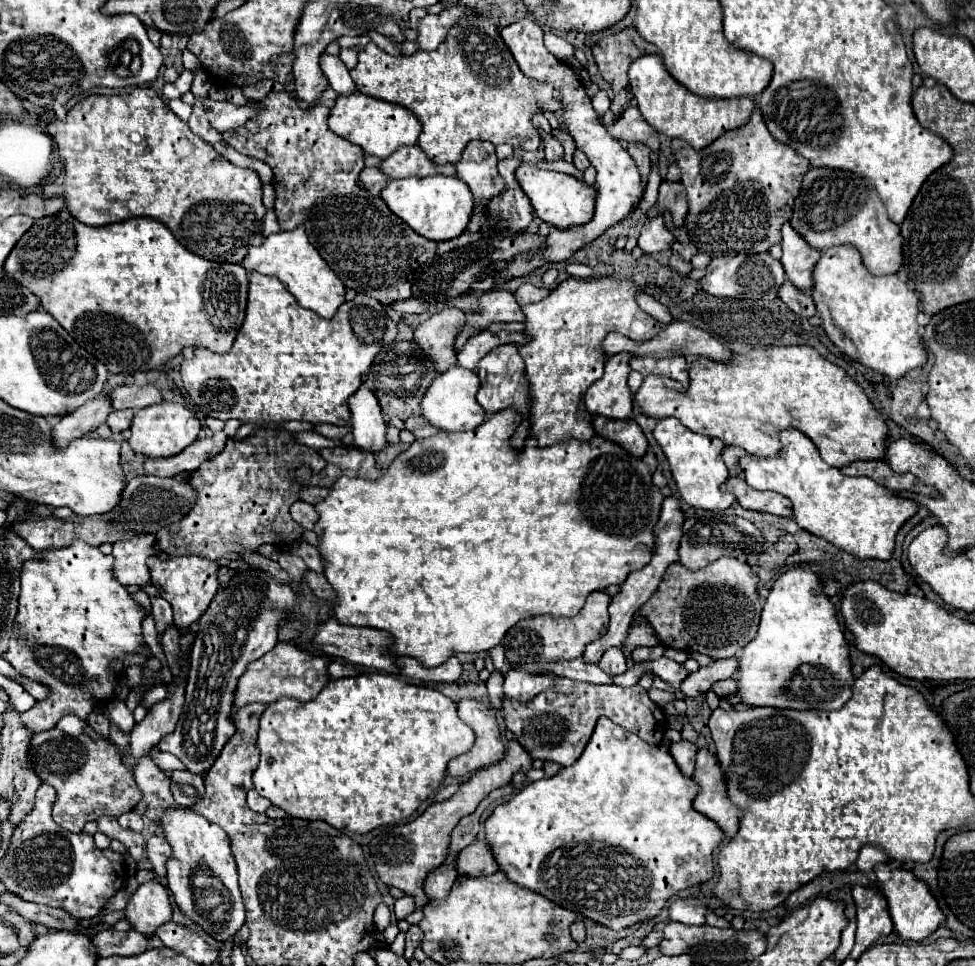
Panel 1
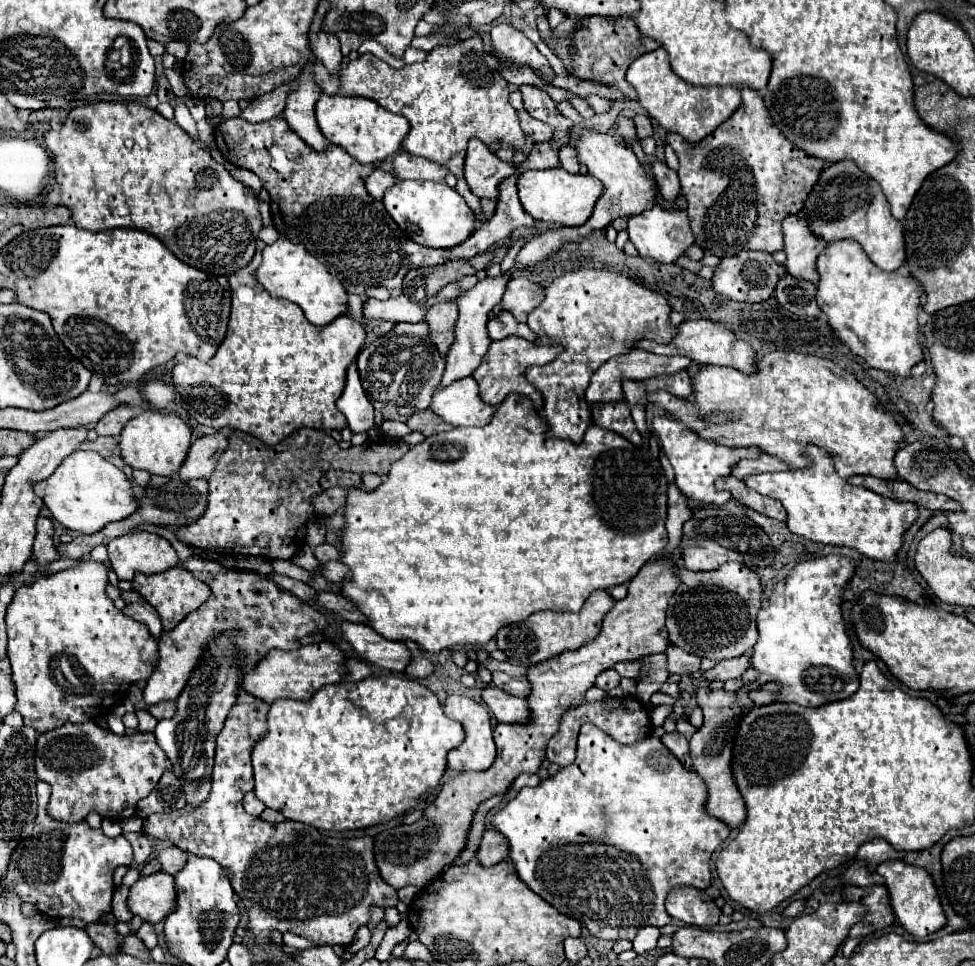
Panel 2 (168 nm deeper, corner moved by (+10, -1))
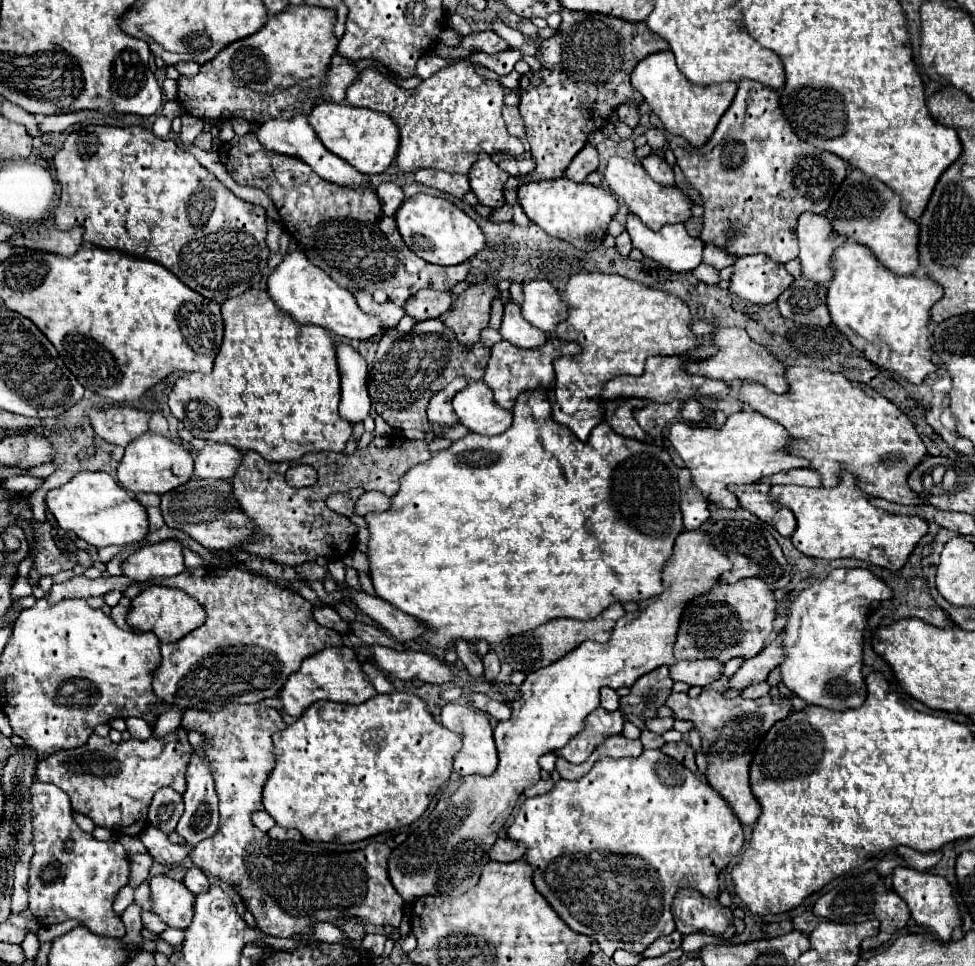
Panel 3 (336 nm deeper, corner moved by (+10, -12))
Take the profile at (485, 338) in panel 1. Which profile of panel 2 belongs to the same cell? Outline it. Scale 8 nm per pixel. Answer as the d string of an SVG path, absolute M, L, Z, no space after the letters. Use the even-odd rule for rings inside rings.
M500 312L496 318L490 319L487 324L487 330L492 340L504 338L504 336L512 336L512 334L516 334L520 338L526 338L530 342L536 340L536 334L530 332L528 324L516 322L510 312Z

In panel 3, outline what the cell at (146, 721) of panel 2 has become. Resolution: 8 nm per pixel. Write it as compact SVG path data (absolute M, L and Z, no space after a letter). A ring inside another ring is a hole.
M178 707L166 709L166 713L162 713L156 721L156 725L152 727L152 735L154 737L166 737L170 733L174 733L180 727L180 719L182 719L182 711Z

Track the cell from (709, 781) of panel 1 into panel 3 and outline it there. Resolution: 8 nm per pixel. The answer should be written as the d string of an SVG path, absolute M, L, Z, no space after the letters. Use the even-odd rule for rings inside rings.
M704 689L694 699L688 697L686 693L672 693L666 699L666 705L674 711L676 719L692 721L694 727L700 731L702 753L706 753L706 761L708 761L708 769L706 769L708 785L732 807L734 815L742 825L754 825L760 815L760 807L748 785L748 765L752 753L762 741L762 735L778 719L784 719L790 713L792 703L774 699L770 695L760 699L742 699L742 697L724 699L722 693Z

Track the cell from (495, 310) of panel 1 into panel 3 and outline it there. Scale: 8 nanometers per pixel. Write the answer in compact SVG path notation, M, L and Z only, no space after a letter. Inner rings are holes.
M530 281L522 287L522 291L524 301L520 303L520 313L530 325L550 333L550 327L554 327L558 319L566 317L560 293L548 281Z

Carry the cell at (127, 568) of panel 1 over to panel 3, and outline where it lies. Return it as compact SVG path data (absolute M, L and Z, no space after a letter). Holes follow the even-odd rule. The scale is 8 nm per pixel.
M174 539L144 545L122 561L122 573L136 581L146 583L154 579L168 579L184 571L182 547Z

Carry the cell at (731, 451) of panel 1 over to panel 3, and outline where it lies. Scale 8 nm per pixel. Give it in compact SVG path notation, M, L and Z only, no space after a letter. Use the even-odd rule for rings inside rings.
M790 469L786 473L778 473L772 477L762 479L762 483L776 485L776 483L796 483L796 485L808 485L808 487L820 487L820 475L814 469Z

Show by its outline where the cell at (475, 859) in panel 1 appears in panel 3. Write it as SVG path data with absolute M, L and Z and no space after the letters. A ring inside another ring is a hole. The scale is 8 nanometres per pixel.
M498 839L496 845L490 849L490 859L494 861L518 861L524 855L524 845L510 839Z

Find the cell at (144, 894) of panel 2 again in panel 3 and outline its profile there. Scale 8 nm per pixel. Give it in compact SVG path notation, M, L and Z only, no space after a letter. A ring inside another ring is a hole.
M158 875L150 879L150 901L152 911L168 925L184 929L192 919L194 893L182 887L182 881Z

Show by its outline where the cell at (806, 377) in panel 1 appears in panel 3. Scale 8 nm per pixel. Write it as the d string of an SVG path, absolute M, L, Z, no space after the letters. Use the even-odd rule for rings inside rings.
M788 367L784 377L788 381L786 393L778 395L778 393L766 391L758 383L742 383L738 387L740 401L744 407L748 407L756 413L762 413L786 427L792 441L796 441L796 443L790 443L786 447L786 451L790 455L808 459L812 469L820 473L822 485L834 487L834 483L838 483L838 471L846 469L856 477L858 487L870 497L882 497L886 501L894 501L894 503L902 503L902 505L922 503L918 499L918 495L914 495L914 491L910 491L910 487L906 483L906 475L920 463L920 459L926 453L926 447L920 441L910 419L894 403L890 403L876 391L868 389L866 385L862 387L860 383L848 381L840 373L830 373L830 371L822 371L822 369L810 369L810 367Z

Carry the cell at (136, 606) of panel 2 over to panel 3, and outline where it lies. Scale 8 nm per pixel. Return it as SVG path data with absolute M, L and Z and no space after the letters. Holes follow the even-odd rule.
M122 597L122 601L116 605L116 607L112 607L112 621L118 625L118 627L122 627L122 629L132 629L128 623L126 623L126 617L128 617L128 609L130 609L130 599L126 599L126 597Z

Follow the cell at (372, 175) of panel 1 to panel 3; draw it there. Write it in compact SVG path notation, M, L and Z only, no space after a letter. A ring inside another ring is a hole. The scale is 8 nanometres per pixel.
M380 183L376 187L376 193L378 193L378 199L380 199L380 205L382 205L382 211L392 217L396 213L396 209L402 205L404 201L404 193L398 185L394 183Z

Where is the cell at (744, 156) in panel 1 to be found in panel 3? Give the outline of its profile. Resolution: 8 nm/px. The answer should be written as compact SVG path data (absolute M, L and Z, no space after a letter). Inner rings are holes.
M746 79L738 83L738 93L730 109L724 113L714 135L704 147L696 149L680 137L672 137L668 145L676 155L678 167L702 197L702 243L710 243L736 257L764 253L776 263L786 263L798 257L798 241L794 235L798 217L804 211L824 213L834 191L838 189L838 183L842 183L848 171L846 161L826 151L816 151L816 147L806 145L802 139L798 139L798 135L794 135L778 107L776 91Z

